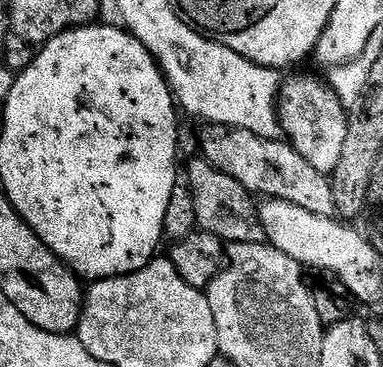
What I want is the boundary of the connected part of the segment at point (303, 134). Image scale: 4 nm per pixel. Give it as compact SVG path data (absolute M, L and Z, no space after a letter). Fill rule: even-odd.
M295 75L292 79L284 78L280 82L277 108L279 129L286 142L297 149L297 153L301 153L309 165L313 165L322 175L330 176L337 169L337 161L341 161L349 114L338 93L322 78L319 80L311 75Z

